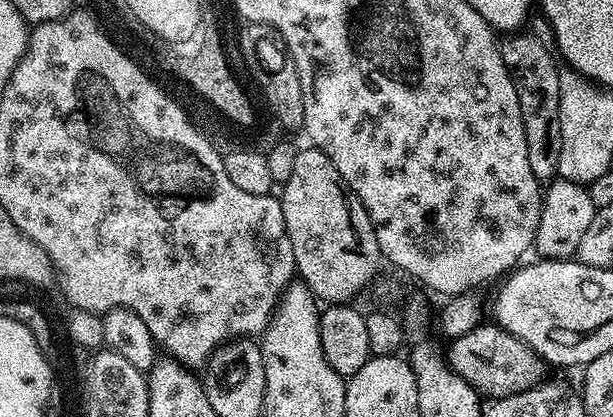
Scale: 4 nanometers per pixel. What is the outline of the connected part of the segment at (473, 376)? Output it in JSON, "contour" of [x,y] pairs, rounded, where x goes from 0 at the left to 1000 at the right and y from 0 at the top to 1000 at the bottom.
{"contour":[[[781,777],[770,787],[767,796],[739,813],[732,823],[734,842],[726,842],[724,849],[726,875],[732,878],[746,904],[754,904],[770,933],[780,938],[781,947],[791,950],[799,959],[827,954],[830,945],[847,945],[850,935],[868,933],[883,918],[887,906],[884,902],[887,871],[881,851],[866,830],[850,820],[847,811],[817,791],[811,777],[798,779]]]}

